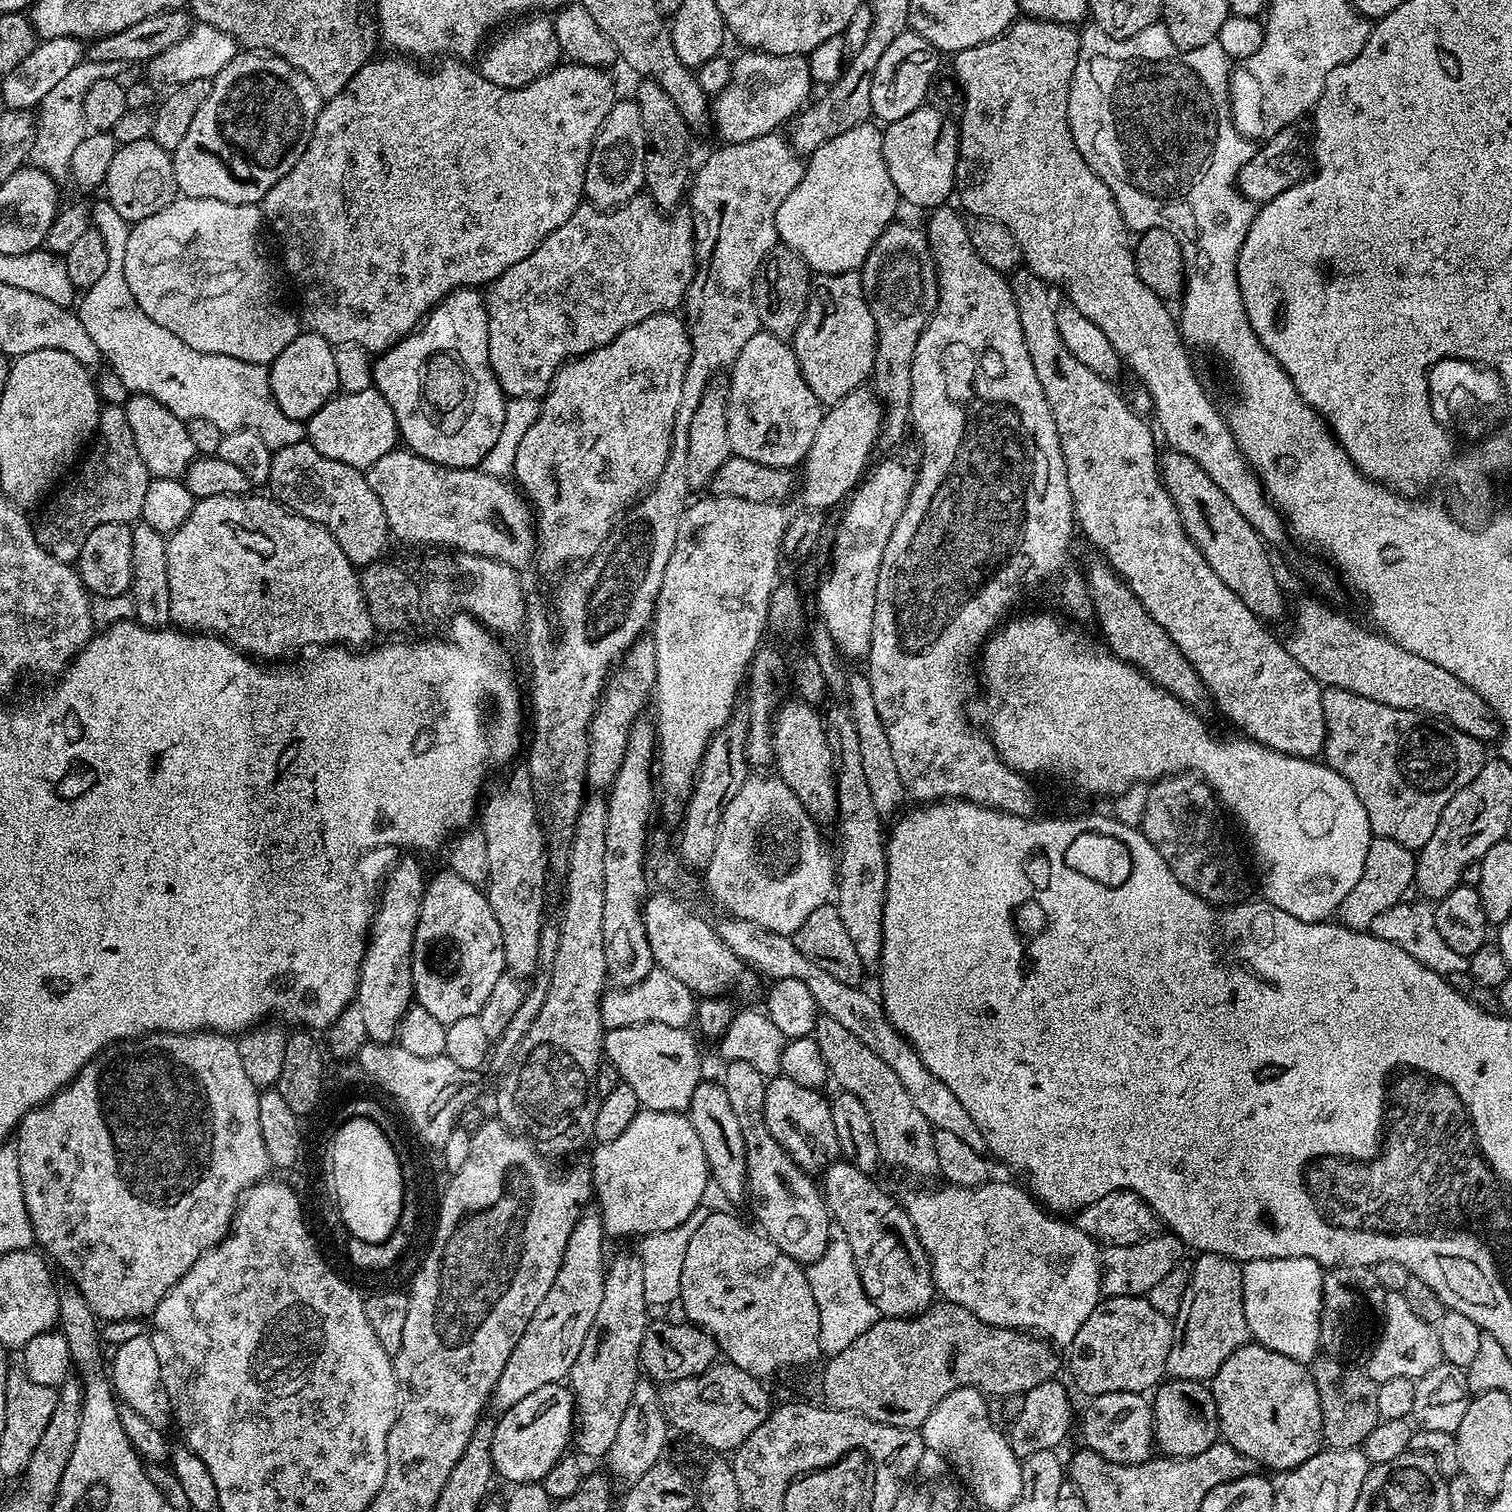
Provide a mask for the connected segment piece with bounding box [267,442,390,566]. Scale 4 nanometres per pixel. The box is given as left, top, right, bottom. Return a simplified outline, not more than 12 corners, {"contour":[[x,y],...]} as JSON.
{"contour":[[301,442],[273,451],[267,487],[327,530],[353,566],[390,541],[361,469]]}

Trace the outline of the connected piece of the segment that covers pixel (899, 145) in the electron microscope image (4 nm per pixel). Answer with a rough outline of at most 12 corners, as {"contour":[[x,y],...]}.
{"contour":[[925,106],[883,129],[897,197],[931,210],[956,186],[958,128]]}

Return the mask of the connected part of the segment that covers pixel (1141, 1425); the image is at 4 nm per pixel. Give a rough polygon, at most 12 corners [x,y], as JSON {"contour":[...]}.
{"contour":[[1139,1392],[1093,1396],[1087,1451],[1115,1464],[1154,1456],[1152,1405]]}

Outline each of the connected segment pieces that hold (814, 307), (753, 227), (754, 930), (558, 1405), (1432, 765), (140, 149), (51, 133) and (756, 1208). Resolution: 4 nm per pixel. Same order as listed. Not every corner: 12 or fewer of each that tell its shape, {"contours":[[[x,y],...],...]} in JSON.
{"contours":[[[859,271],[824,274],[790,343],[821,404],[876,364]],[[725,143],[690,184],[708,257],[686,297],[676,415],[761,331],[752,283],[805,161]],[[728,918],[720,937],[769,981],[798,978],[898,1074],[933,1129],[985,1151],[966,1106],[883,1003],[810,962],[792,936]],[[547,1384],[495,1421],[493,1466],[543,1481],[569,1451],[571,1387]],[[1325,687],[1322,756],[1377,837],[1424,848],[1485,745]],[[119,145],[102,192],[122,218],[150,218],[178,196],[170,153]],[[80,61],[35,113],[31,167],[67,181],[86,135],[82,98],[118,62]],[[729,1061],[757,1225],[801,1264],[832,1240],[827,1201],[764,1122],[766,1078]]]}

